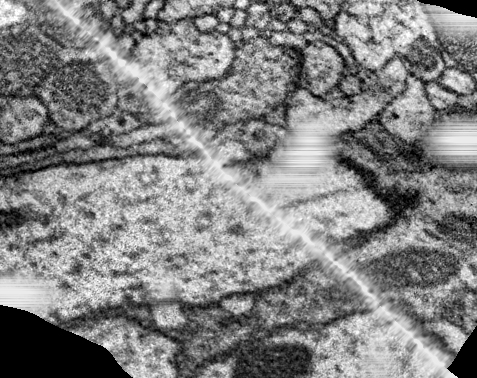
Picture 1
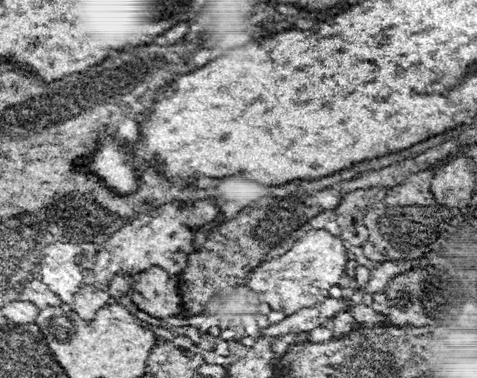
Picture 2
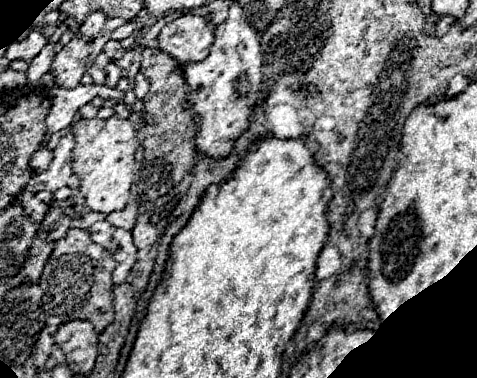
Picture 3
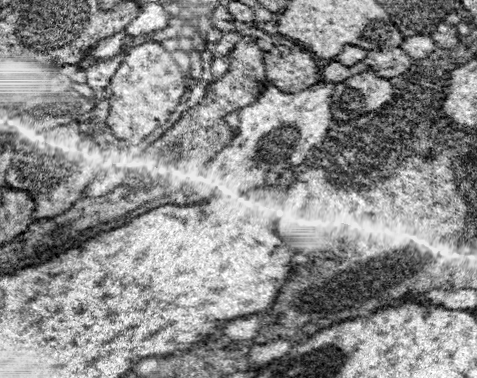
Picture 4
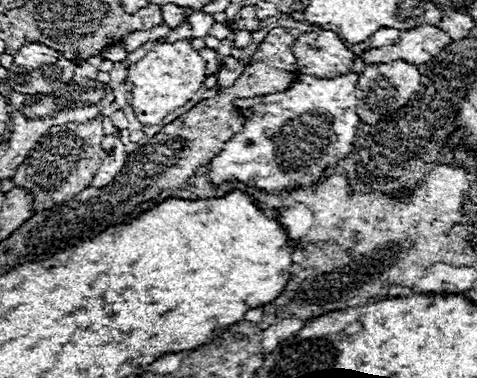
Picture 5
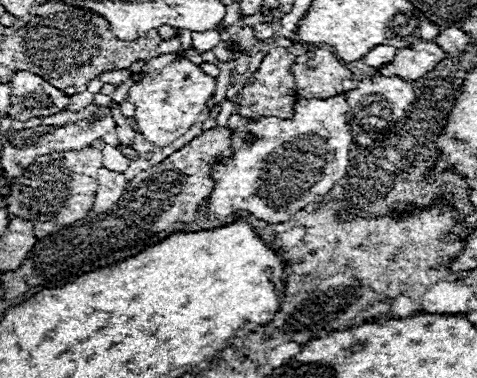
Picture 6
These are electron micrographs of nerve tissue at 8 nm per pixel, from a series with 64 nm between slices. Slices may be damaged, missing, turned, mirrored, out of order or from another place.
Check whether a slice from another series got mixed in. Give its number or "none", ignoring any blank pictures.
none

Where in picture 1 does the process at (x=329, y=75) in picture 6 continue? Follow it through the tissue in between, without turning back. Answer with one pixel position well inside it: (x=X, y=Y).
(x=322, y=67)

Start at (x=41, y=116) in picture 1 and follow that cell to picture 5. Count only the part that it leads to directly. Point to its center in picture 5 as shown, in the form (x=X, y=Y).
(x=15, y=212)

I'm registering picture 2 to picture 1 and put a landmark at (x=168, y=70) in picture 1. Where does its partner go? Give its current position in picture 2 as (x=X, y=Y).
(x=307, y=258)

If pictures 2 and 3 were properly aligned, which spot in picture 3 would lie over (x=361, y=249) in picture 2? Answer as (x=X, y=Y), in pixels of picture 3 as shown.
(x=85, y=226)

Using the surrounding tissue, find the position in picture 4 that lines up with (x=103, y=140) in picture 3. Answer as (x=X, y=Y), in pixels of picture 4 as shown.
(x=154, y=78)

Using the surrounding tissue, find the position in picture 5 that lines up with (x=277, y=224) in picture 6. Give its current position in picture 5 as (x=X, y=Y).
(x=278, y=209)

